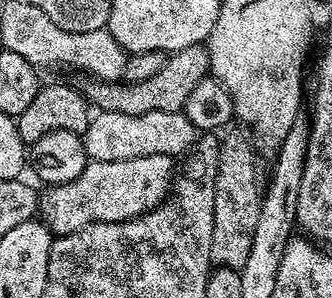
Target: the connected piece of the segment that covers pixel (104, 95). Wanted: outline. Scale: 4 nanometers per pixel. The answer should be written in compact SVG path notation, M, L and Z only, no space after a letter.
M195 45L171 54L156 75L141 82L128 82L123 79L97 81L95 77L84 75L79 78L81 81L78 82L78 88L89 106L95 107L102 113L122 115L146 115L146 111L178 113L183 110L190 91L194 91L195 85L202 83L202 79L209 76L209 73L208 50L204 45Z

